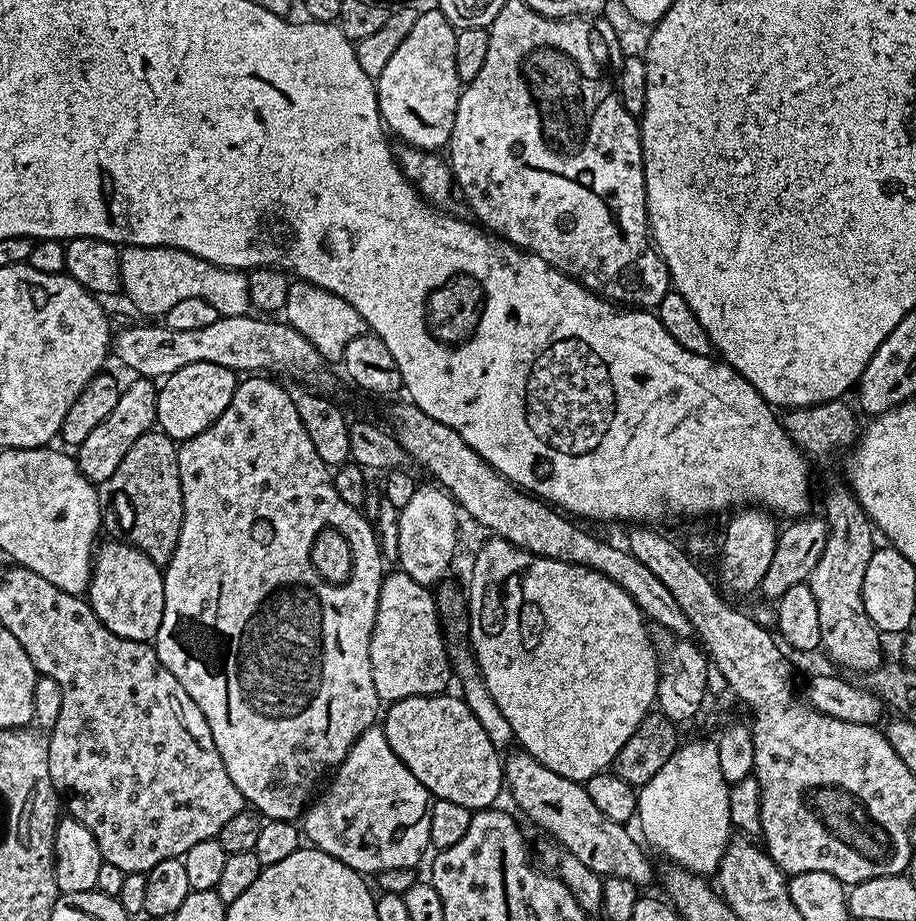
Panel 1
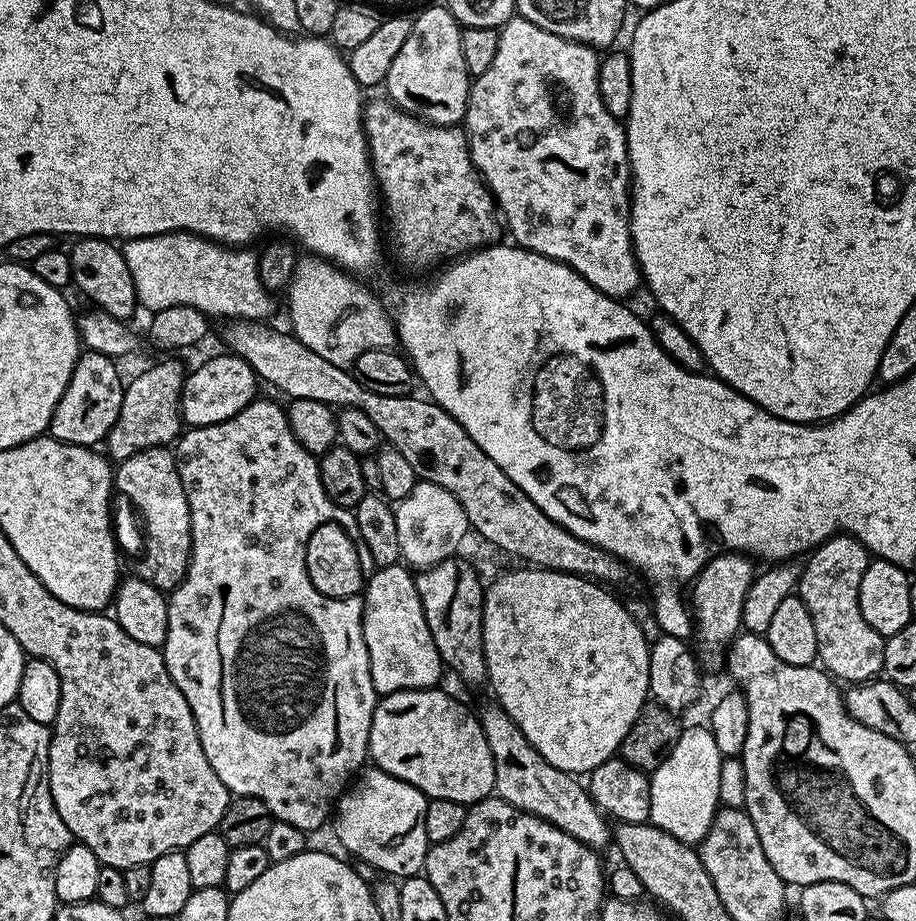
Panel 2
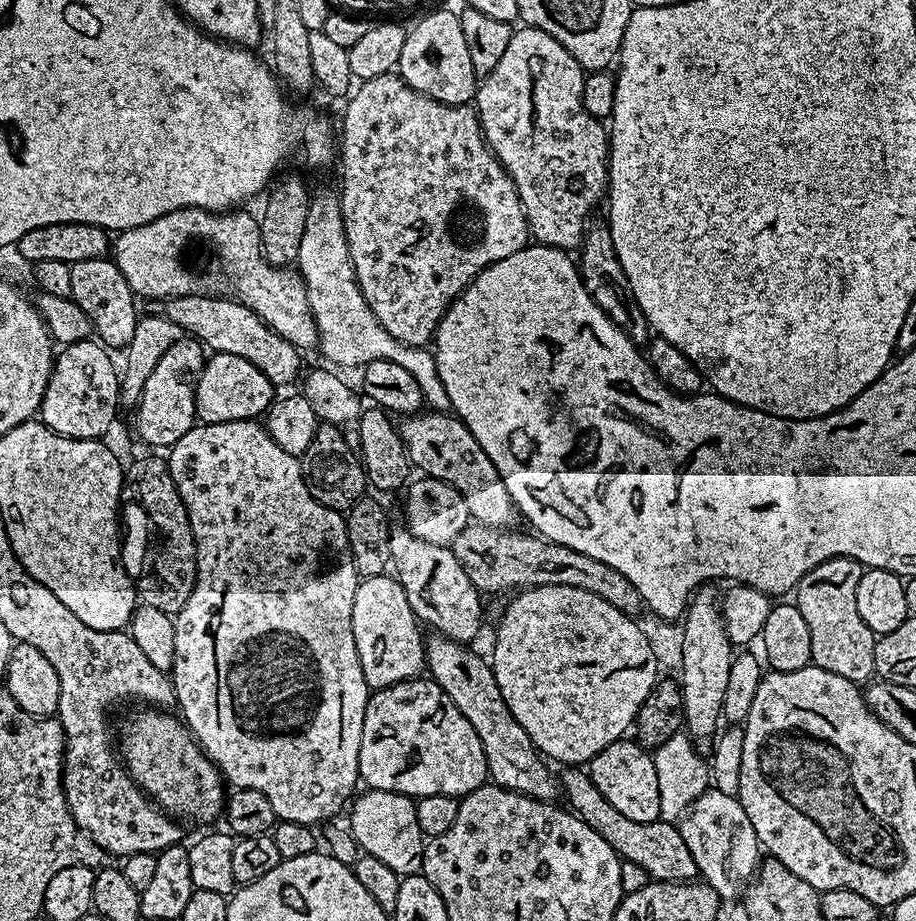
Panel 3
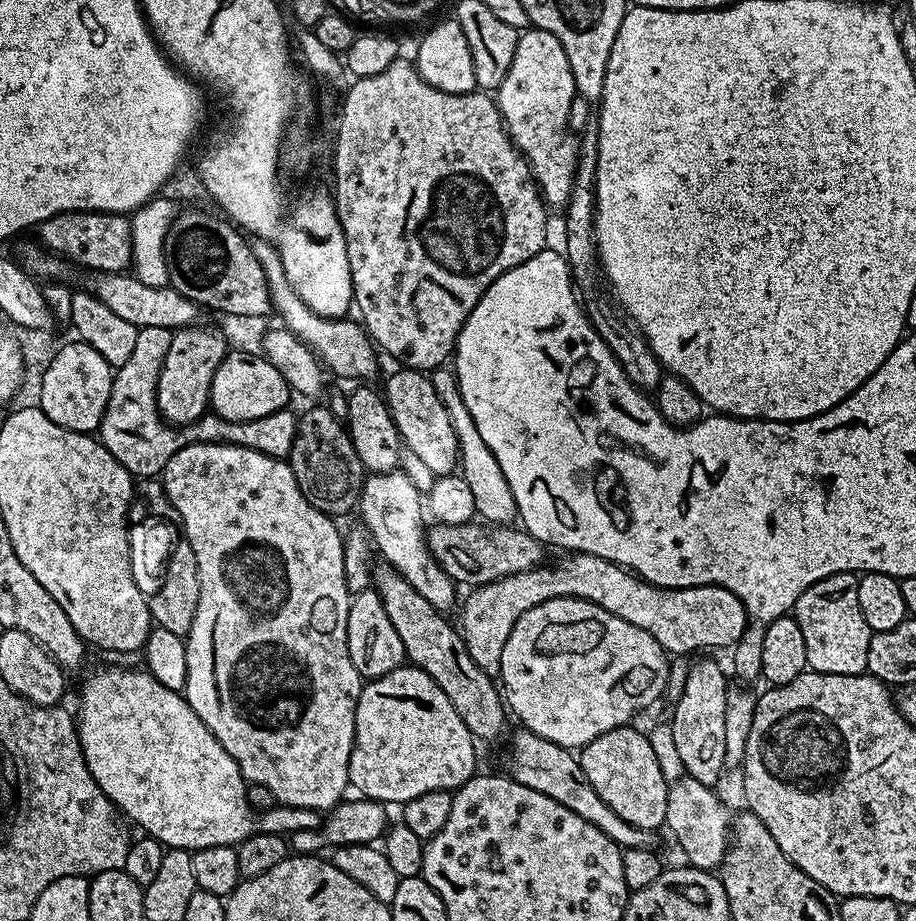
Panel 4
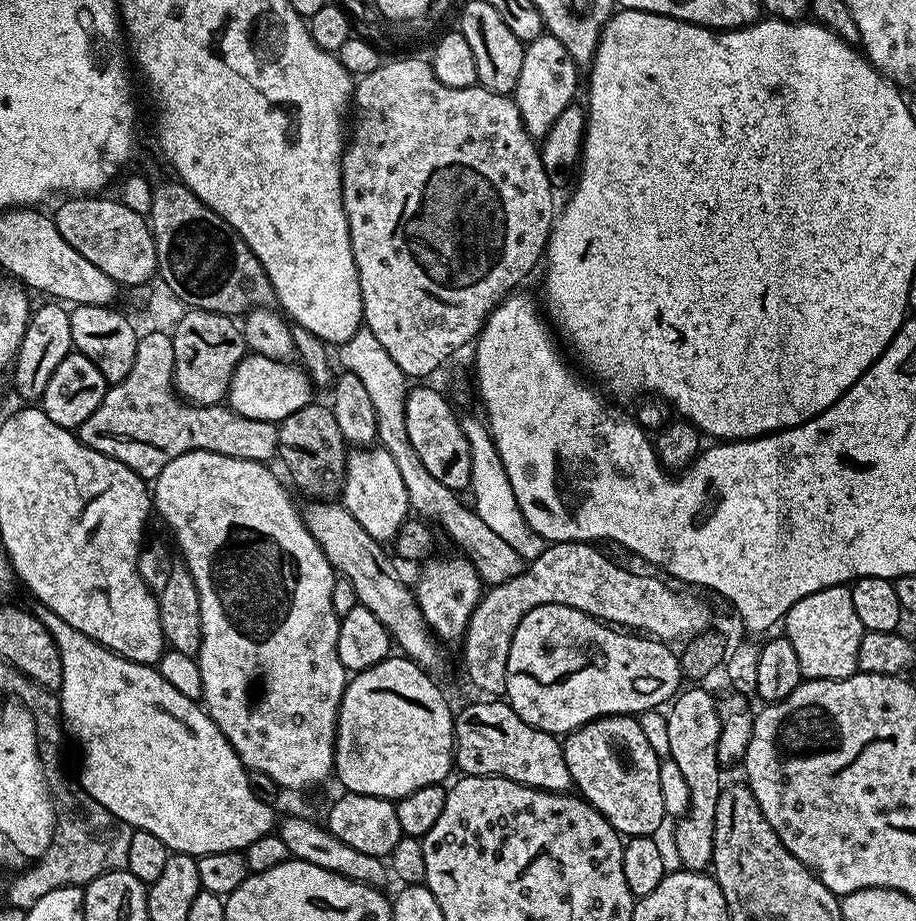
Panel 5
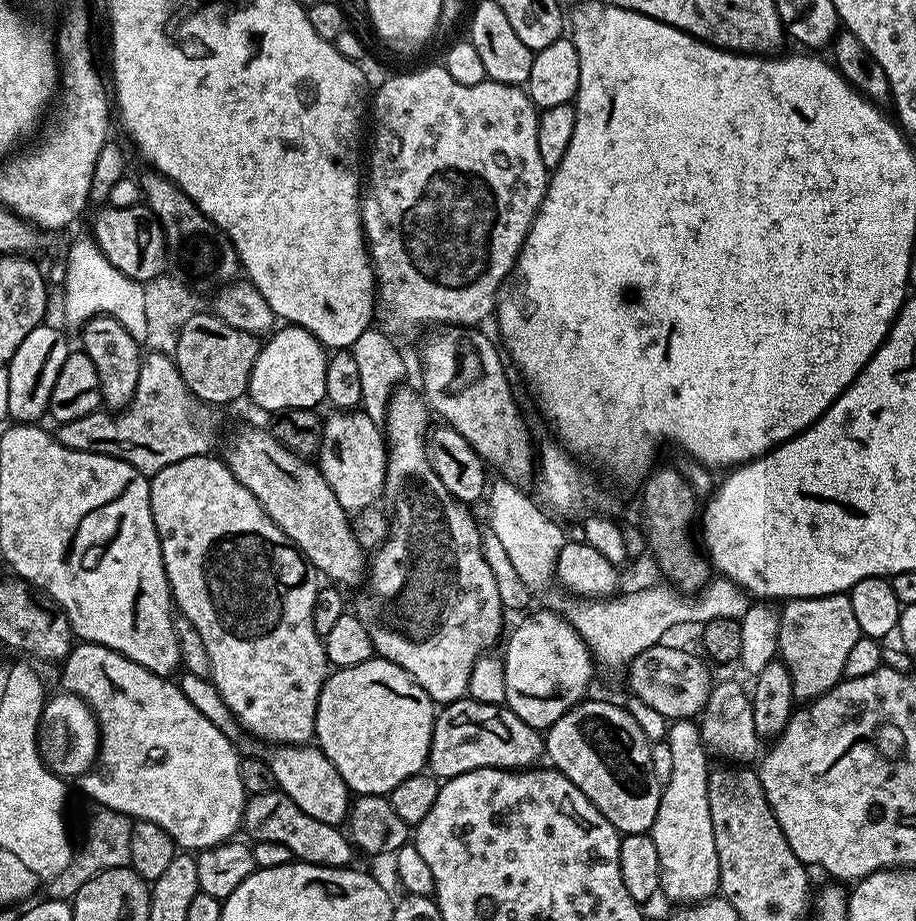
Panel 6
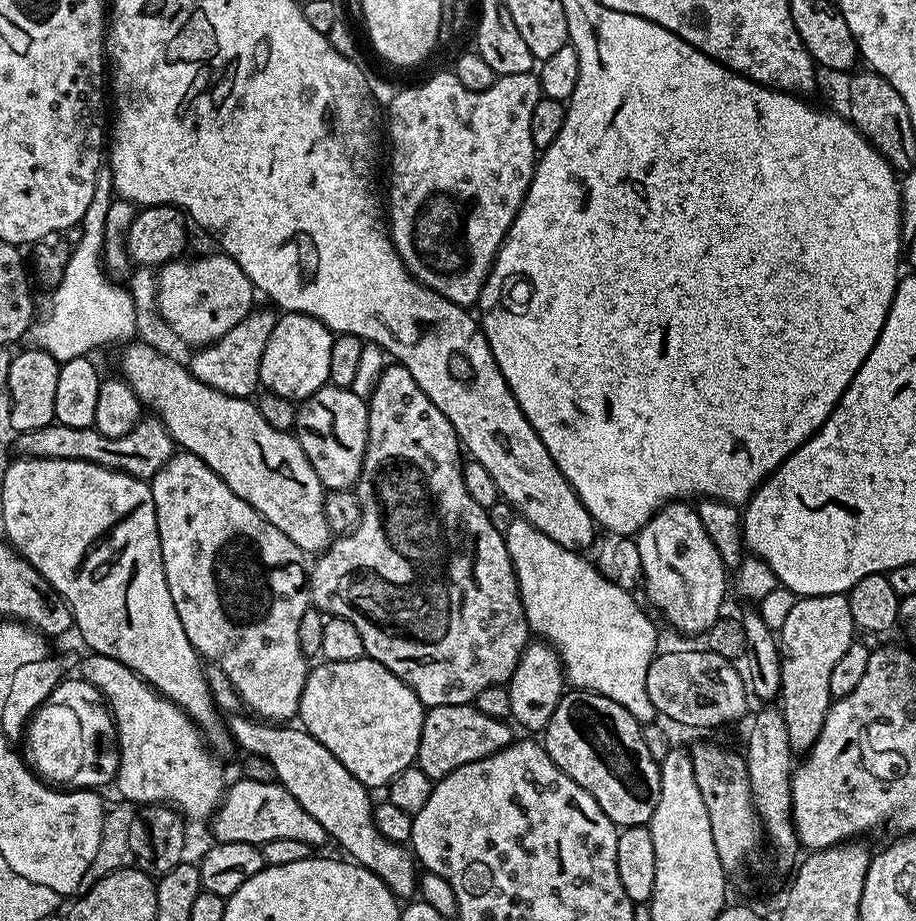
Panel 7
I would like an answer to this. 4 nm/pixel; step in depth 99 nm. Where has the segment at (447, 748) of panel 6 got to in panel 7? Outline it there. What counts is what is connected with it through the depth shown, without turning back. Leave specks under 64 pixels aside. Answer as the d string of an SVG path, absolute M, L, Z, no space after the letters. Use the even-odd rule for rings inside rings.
M475 703L451 704L450 706L438 706L425 711L422 722L422 738L418 738L418 754L416 755L415 767L421 768L433 782L441 780L446 774L458 770L458 766L466 766L475 760L486 758L495 752L501 752L507 744L513 743L513 725L508 720L490 718L490 714L482 714Z

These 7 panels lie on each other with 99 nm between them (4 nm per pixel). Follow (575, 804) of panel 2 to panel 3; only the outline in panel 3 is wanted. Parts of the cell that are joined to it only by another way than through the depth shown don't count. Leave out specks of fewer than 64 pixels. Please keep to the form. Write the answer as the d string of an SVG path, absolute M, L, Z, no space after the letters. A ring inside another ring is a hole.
M439 634L429 635L424 646L424 659L431 679L448 695L450 702L458 706L462 718L474 726L474 734L478 734L478 742L482 742L482 750L486 754L491 783L536 800L555 801L555 796L558 796L557 773L547 768L549 765L540 749L532 744L530 734L526 734L518 718L510 714L510 706L506 706L502 690L498 690L491 663L468 648L471 647L459 640Z

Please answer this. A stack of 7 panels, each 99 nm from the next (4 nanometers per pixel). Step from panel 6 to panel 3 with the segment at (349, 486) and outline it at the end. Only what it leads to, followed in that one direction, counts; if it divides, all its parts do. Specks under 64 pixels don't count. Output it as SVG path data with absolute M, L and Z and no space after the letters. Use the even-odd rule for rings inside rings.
M396 526L392 528L390 554L394 575L402 590L406 590L406 602L410 602L410 610L414 610L421 625L428 627L429 624L433 633L451 640L472 642L480 632L480 618L484 614L480 605L482 593L470 582L470 574L466 574L458 558L454 558L451 547L428 544L407 527Z

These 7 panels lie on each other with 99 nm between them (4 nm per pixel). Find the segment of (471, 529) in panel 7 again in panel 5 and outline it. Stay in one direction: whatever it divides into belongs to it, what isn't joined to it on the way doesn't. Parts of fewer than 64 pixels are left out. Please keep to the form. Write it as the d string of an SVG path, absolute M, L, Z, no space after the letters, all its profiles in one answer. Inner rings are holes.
M463 555L448 556L445 560L432 558L423 565L424 577L414 584L416 600L429 628L441 641L459 641L468 629L470 618L482 595L482 579L470 559Z

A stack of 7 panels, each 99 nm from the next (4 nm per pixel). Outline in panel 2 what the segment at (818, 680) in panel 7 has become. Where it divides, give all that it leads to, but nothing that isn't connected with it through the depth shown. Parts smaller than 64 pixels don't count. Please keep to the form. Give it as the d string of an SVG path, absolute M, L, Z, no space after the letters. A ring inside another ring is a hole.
M837 534L829 538L829 540L823 540L820 547L815 549L807 557L808 565L803 565L800 573L800 583L798 585L798 595L804 601L807 610L810 612L810 617L813 618L814 629L817 635L817 657L819 663L822 665L823 671L831 674L837 681L843 682L868 682L873 678L879 677L884 670L884 641L885 637L878 634L878 630L874 630L874 626L870 626L870 622L866 622L866 618L862 618L862 606L860 605L860 587L862 586L862 574L866 574L868 565L870 563L870 553L867 548L864 547L862 542L858 542L855 536L847 534Z

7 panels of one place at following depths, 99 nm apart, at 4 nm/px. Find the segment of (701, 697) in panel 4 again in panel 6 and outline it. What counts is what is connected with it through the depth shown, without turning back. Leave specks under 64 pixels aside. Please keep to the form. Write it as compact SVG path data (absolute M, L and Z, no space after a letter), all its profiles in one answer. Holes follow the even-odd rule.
M677 720L669 727L666 741L674 763L670 780L662 785L658 814L650 835L658 849L660 892L677 905L699 904L713 899L720 886L718 850L714 846L714 826L710 822L708 774L710 757L702 744L699 723Z

